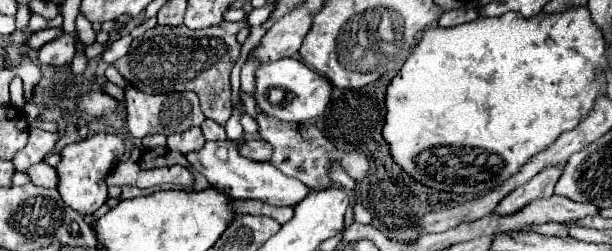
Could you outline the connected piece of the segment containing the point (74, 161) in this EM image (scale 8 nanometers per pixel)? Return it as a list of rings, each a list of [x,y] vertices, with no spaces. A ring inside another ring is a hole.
[[[95,133],[83,141],[65,145],[61,151],[59,171],[59,193],[63,201],[79,211],[83,217],[93,215],[107,201],[107,175],[125,153],[125,141],[117,133]]]

